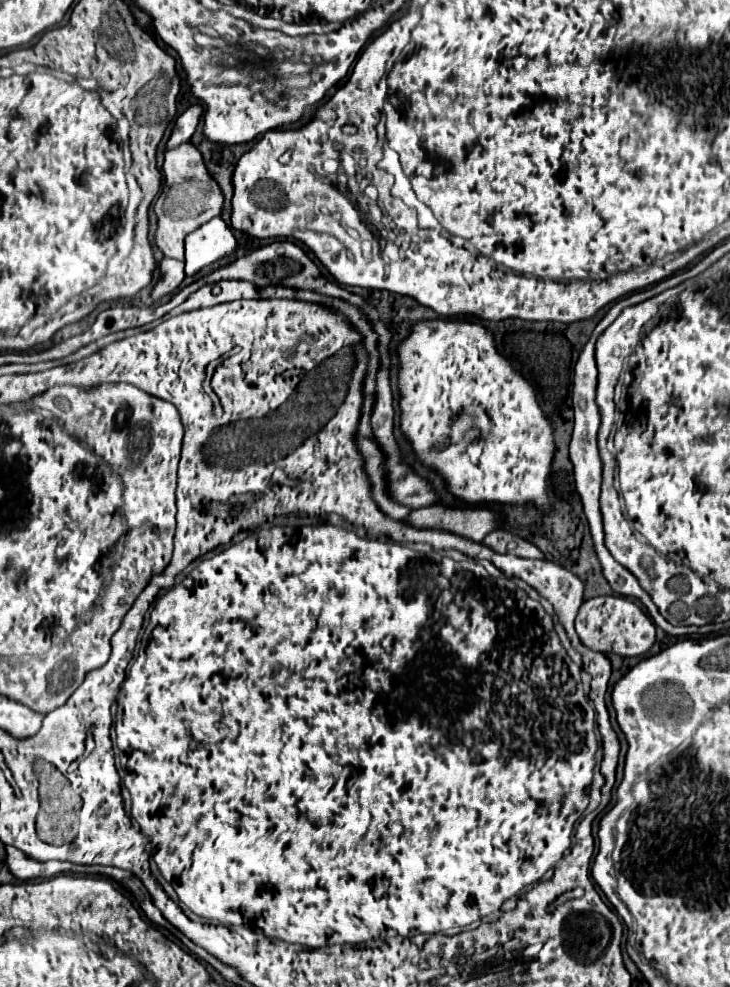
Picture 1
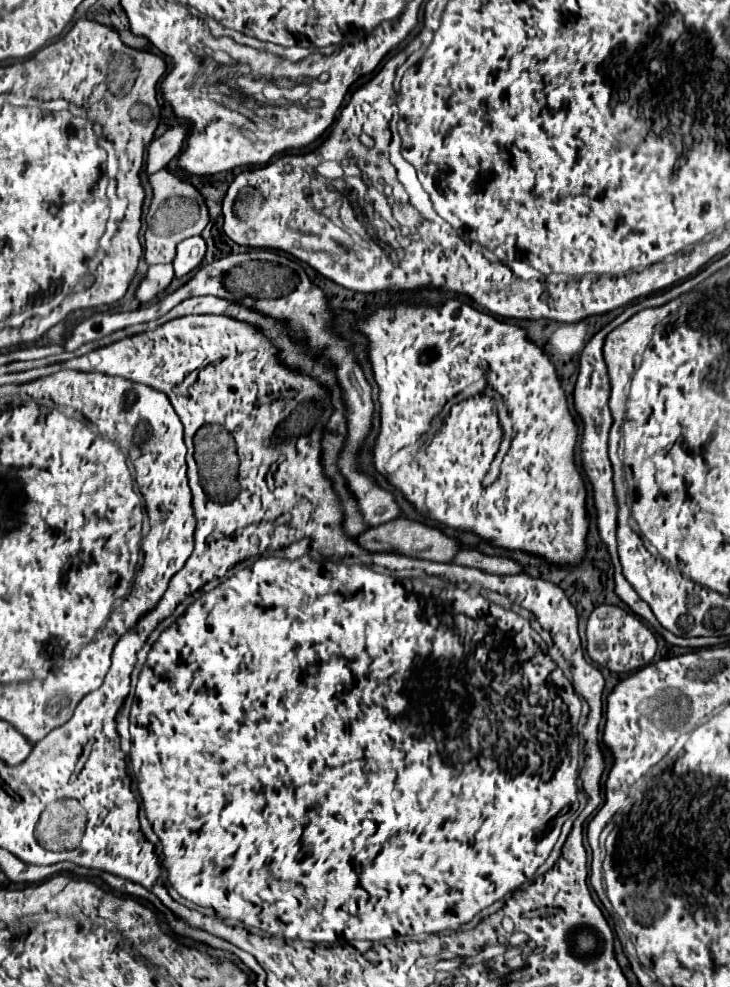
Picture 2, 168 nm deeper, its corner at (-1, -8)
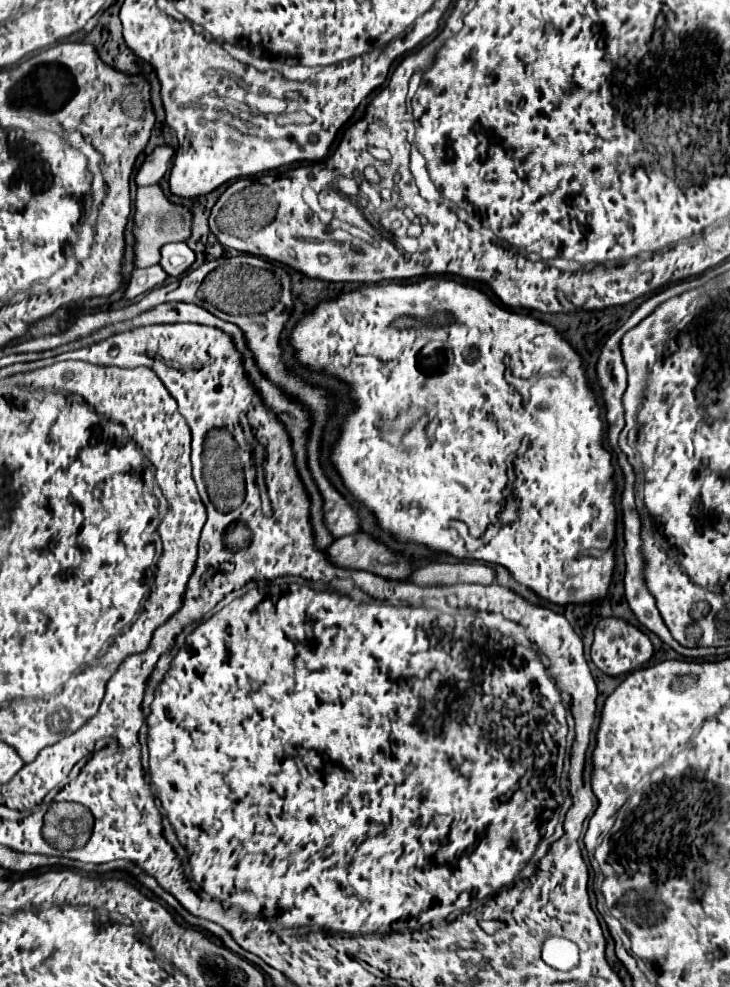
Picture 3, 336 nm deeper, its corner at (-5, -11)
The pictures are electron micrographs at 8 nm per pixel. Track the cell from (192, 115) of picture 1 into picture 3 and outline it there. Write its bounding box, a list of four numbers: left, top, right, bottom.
[134,147,174,187]

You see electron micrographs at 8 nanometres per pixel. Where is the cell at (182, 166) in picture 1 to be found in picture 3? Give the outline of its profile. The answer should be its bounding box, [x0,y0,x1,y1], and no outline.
[134,185,192,267]

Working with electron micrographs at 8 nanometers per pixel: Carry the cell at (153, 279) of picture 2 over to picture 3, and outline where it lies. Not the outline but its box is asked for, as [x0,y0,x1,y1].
[124,265,168,299]

